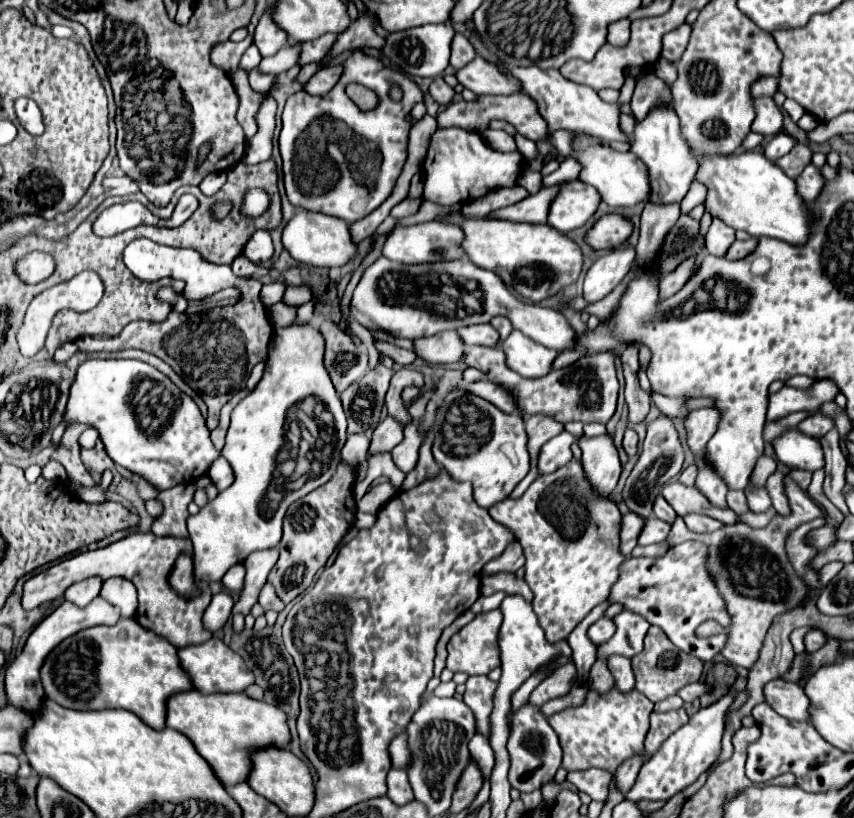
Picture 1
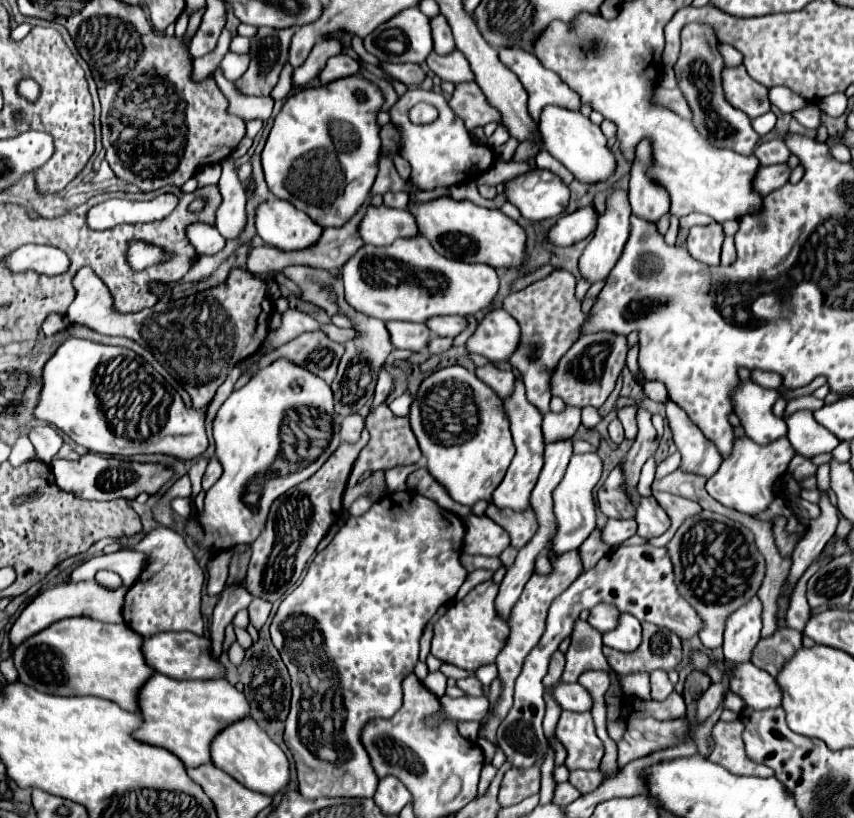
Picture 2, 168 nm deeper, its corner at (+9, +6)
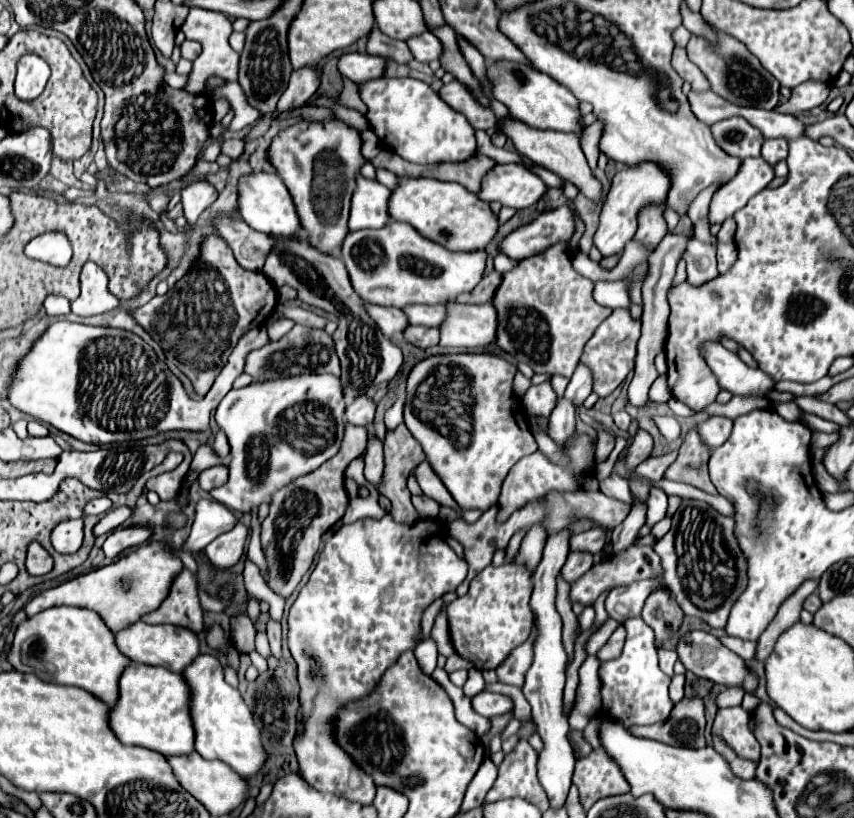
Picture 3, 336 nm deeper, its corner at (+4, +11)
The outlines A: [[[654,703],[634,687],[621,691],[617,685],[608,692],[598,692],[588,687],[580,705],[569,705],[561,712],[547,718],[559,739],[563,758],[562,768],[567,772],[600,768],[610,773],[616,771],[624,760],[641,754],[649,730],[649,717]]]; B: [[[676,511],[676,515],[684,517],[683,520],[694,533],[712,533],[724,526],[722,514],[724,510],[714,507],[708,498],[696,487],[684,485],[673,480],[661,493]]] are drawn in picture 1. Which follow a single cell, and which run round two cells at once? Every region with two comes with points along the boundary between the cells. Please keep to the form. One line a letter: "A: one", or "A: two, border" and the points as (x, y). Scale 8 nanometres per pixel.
A: one
B: two, border (683, 516), (695, 512), (709, 515), (719, 520)

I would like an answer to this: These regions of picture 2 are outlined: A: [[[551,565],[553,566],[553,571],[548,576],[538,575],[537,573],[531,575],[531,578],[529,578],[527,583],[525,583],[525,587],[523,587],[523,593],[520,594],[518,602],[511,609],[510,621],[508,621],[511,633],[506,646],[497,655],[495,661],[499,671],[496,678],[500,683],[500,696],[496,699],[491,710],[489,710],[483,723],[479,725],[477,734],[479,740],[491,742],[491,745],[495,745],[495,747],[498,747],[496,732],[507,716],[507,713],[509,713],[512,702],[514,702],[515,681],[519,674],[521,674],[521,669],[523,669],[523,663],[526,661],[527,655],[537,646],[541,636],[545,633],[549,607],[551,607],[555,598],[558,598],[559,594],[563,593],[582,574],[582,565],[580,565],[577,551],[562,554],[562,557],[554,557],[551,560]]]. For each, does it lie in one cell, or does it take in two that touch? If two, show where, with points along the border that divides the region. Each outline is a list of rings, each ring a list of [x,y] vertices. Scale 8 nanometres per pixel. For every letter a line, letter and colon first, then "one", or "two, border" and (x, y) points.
A: one

